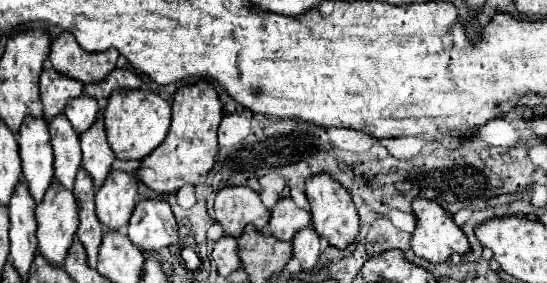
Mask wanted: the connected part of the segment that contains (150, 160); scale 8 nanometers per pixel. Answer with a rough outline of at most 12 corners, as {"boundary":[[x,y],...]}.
{"boundary":[[207,80],[173,94],[167,140],[141,162],[157,192],[205,182],[223,106]]}

